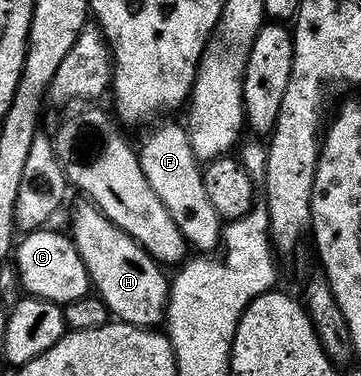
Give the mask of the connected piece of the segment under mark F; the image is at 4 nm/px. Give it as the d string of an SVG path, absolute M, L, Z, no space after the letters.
M162 124L154 128L142 140L142 148L137 149L138 161L148 178L148 186L156 190L156 198L164 202L164 210L172 214L172 222L180 226L187 245L202 254L210 254L219 247L224 221L216 206L208 199L208 190L204 190L200 162L192 154L190 139L185 127L178 124Z

